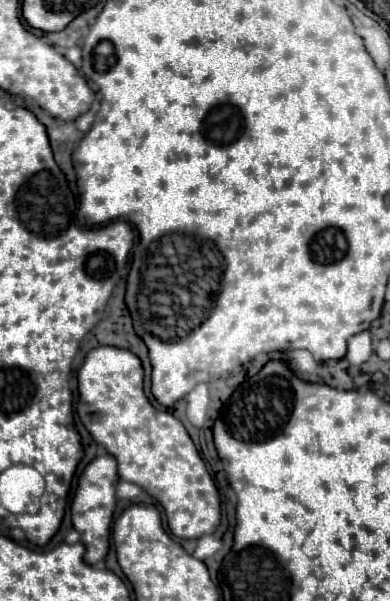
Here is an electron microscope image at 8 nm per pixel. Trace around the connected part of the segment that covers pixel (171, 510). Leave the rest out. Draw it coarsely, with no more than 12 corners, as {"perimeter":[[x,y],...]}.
{"perimeter":[[96,347],[80,421],[120,479],[162,503],[172,535],[220,525],[186,427],[144,395],[142,361]]}

